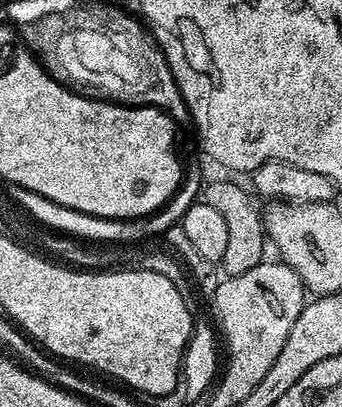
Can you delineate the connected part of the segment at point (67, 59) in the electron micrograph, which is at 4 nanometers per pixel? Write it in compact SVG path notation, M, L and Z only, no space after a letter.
M48 17L42 18L36 24L23 25L22 39L44 67L44 71L61 84L81 94L103 98L113 104L159 108L161 112L168 113L177 125L189 123L188 107L178 90L176 79L172 77L172 72L164 72L164 64L160 64L161 56L156 56L159 48L154 52L136 52L136 43L124 44L124 36L120 36L120 32L88 32L88 28L76 28L76 32L68 32L68 36L64 36L64 40L60 40L60 44L52 48L52 20Z

